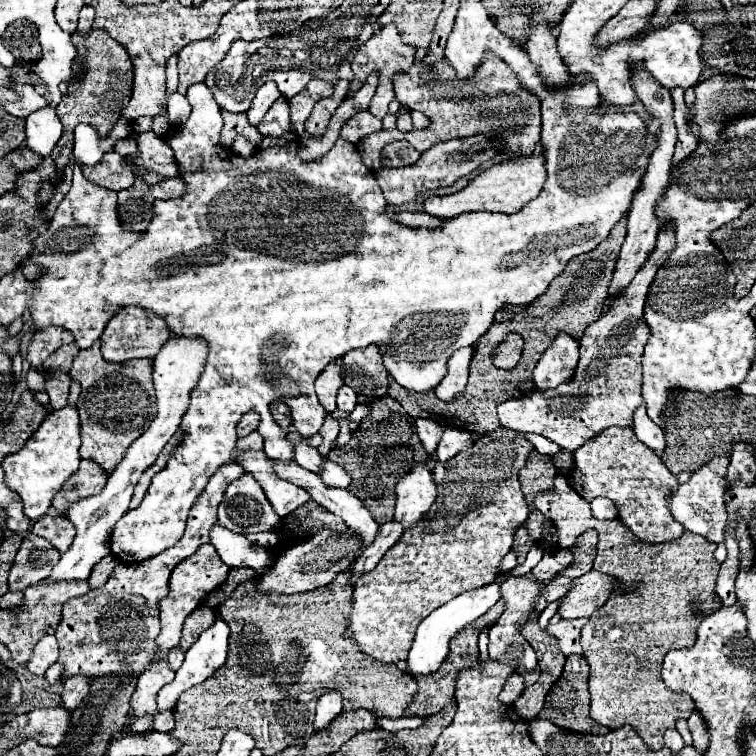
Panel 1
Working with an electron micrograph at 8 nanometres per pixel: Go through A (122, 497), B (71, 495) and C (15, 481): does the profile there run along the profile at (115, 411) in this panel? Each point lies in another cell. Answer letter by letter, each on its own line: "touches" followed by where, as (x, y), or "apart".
A: touches (148, 425)
B: touches (98, 465)
C: touches (79, 432)

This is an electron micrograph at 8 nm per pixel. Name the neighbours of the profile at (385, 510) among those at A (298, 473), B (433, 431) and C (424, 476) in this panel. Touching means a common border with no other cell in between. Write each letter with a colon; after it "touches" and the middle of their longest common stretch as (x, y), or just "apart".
A: touches (364, 506)
B: touches (420, 440)
C: touches (398, 481)

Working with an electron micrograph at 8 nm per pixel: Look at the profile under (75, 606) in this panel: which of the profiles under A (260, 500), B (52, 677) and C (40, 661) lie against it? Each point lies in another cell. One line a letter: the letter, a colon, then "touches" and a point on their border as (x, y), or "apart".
A: touches (224, 493)
B: touches (63, 669)
C: touches (57, 646)

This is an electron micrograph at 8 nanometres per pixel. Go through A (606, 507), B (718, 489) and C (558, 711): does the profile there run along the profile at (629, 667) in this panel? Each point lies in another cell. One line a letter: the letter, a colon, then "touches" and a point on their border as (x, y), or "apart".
A: touches (599, 518)
B: touches (701, 535)
C: touches (590, 695)

